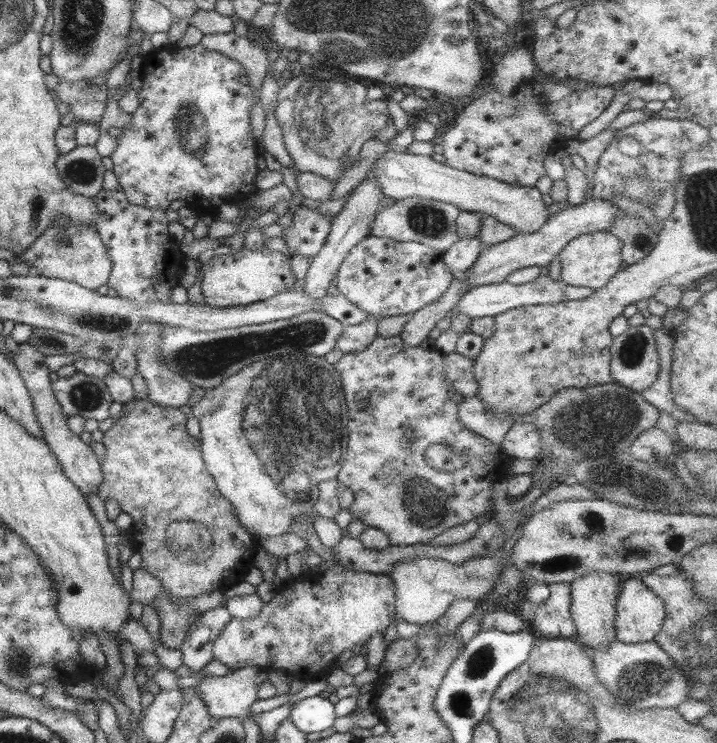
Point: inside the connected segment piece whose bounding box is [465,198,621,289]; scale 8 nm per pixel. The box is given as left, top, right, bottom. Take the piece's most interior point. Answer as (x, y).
(497, 261)

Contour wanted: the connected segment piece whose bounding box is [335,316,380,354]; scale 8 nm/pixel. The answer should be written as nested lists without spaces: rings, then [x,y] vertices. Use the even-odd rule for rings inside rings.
[[[369,316],[362,324],[344,327],[335,348],[340,349],[344,354],[362,352],[376,338],[379,323],[378,318]]]

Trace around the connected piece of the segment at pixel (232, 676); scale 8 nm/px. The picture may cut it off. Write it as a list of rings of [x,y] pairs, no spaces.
[[[246,667],[224,676],[204,677],[195,688],[215,722],[236,718],[243,724],[250,717],[250,706],[259,699],[258,689],[266,678],[266,669]]]

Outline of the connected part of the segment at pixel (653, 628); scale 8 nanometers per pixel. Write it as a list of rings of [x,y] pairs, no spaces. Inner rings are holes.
[[[624,577],[616,610],[616,638],[624,644],[654,641],[665,618],[663,600],[640,577]]]

